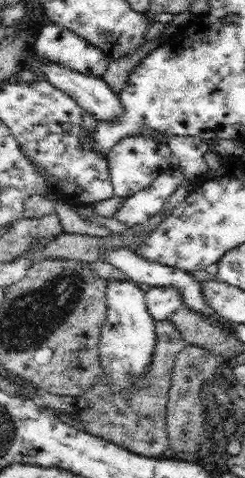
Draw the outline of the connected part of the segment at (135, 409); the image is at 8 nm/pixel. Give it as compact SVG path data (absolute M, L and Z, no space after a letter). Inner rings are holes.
M170 319L155 321L155 338L151 365L147 368L145 377L141 381L135 381L137 393L123 391L116 395L102 377L97 385L93 385L93 389L81 393L76 398L76 414L81 420L81 428L86 433L116 443L139 455L163 458L163 453L170 447L166 431L168 394L177 354L185 348L186 341L182 339Z

